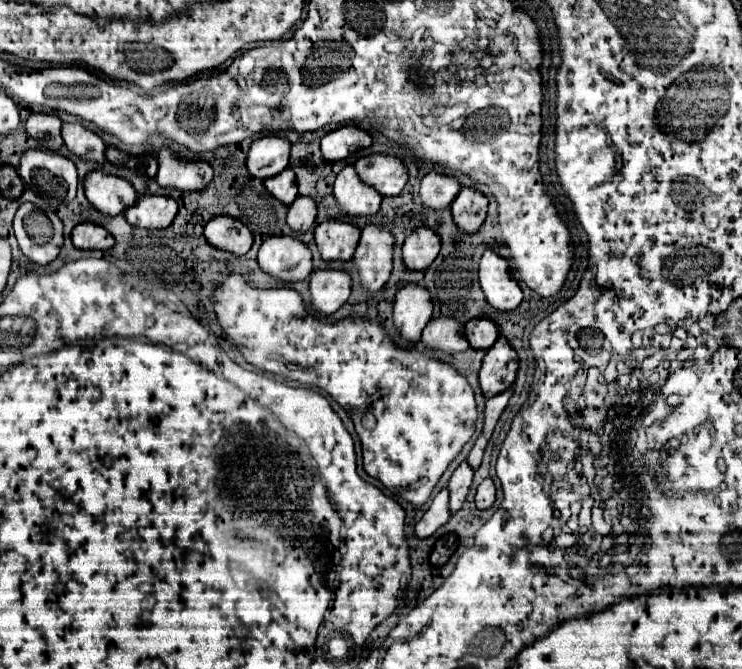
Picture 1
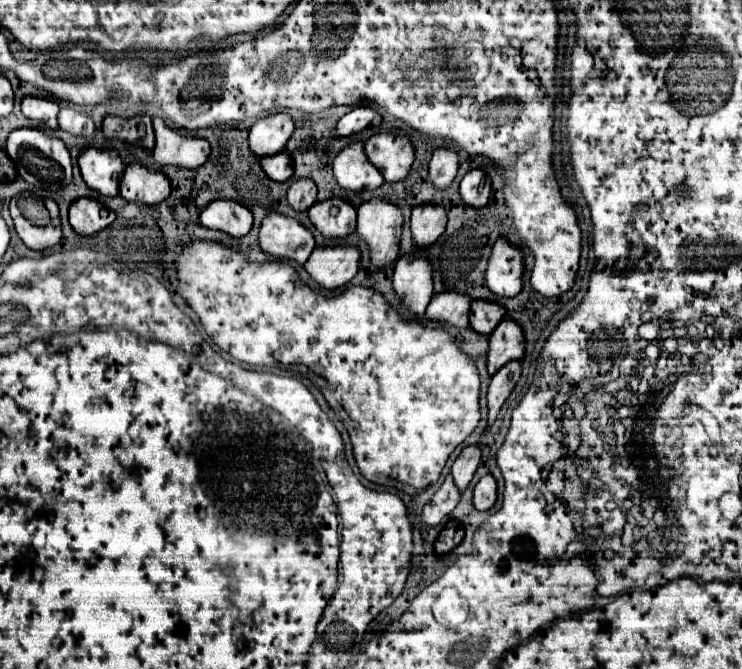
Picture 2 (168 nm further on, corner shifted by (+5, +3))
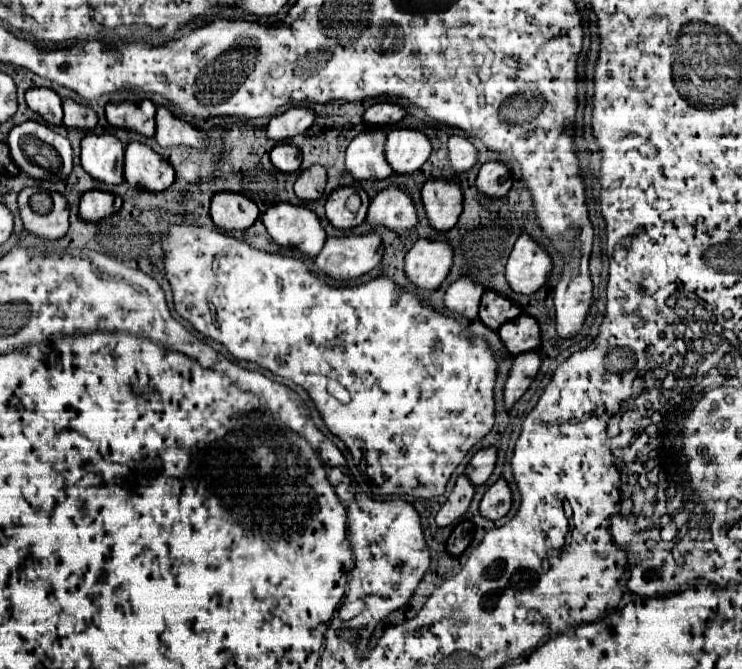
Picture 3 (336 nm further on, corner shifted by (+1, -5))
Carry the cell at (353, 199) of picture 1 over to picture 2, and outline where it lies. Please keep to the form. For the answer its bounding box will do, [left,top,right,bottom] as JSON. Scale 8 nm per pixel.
[334,143,384,191]

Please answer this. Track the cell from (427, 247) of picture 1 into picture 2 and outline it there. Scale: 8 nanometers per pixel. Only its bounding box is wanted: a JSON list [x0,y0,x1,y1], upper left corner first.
[412,205,446,245]

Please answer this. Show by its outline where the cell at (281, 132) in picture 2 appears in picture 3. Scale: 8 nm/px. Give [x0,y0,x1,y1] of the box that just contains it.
[266,109,314,143]

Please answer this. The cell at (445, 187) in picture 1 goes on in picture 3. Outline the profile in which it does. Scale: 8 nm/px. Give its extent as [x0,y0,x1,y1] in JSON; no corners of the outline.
[448,137,476,175]

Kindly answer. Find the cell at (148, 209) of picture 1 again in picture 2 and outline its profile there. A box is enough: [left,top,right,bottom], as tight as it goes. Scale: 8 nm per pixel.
[120,161,170,205]

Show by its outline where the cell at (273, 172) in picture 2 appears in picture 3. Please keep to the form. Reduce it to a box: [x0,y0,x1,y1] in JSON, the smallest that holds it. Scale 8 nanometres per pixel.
[270,145,302,173]

